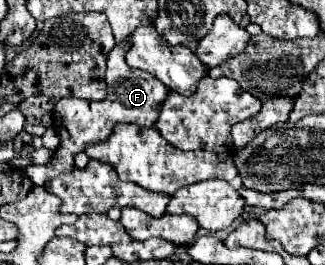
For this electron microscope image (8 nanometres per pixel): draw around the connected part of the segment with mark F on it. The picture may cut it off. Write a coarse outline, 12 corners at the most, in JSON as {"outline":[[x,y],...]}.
{"outline":[[127,41],[107,55],[107,99],[55,103],[59,151],[25,169],[45,187],[75,169],[117,123],[151,127],[169,91],[127,67]]}

